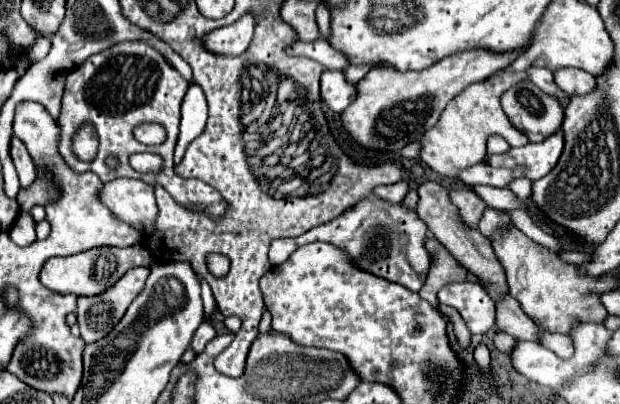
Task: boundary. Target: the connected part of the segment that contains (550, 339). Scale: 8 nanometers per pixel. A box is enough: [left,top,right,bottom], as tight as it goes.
[541,329,573,357]

